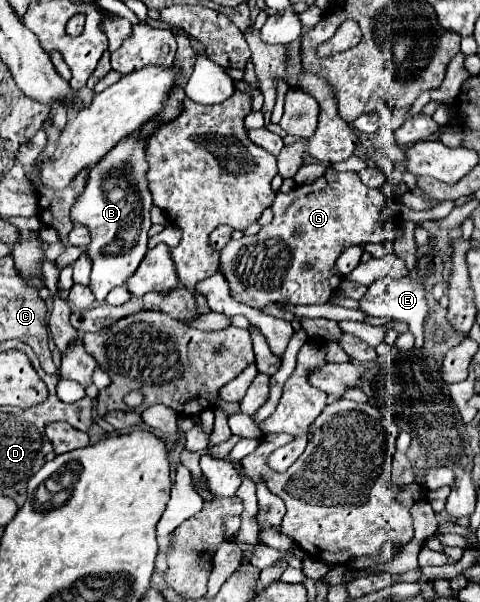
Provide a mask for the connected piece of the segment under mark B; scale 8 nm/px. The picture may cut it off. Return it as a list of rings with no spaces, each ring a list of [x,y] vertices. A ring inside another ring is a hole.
[[[132,133],[90,169],[84,195],[80,195],[72,209],[72,221],[76,225],[86,225],[92,235],[92,243],[88,245],[88,253],[92,257],[90,289],[98,301],[104,301],[114,287],[126,285],[148,251],[146,243],[148,229],[152,225],[152,195],[148,191],[148,181],[144,179],[144,171],[148,167],[144,165],[146,139],[136,141],[136,135],[138,133]]]

